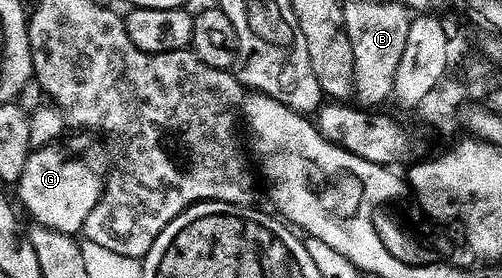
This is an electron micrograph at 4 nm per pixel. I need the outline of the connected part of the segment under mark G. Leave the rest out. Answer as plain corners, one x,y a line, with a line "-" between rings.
80,134
70,141
69,147
57,145
32,152
24,169
24,175
17,184
20,201
18,204
20,206
23,204
27,208
28,215
37,224
44,225
55,233
84,232
89,215
93,215
93,207
97,207
97,203
103,198
103,191
107,187
109,174
113,169
110,148
98,136

